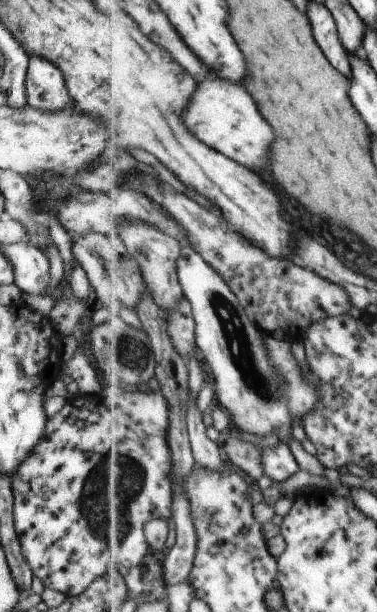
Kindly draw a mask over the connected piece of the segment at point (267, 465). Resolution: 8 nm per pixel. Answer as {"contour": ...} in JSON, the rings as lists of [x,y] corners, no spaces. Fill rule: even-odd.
{"contour":[[[280,441],[279,444],[268,448],[261,447],[263,450],[263,468],[265,474],[271,477],[277,484],[287,482],[293,474],[301,470],[301,466],[293,456],[291,447],[287,442]]]}

